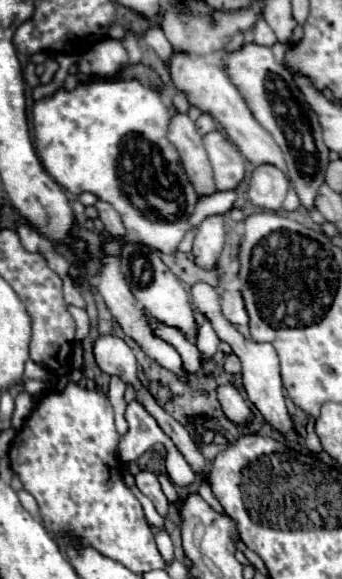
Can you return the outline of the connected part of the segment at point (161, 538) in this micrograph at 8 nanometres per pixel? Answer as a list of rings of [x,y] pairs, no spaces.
[[[161,530],[161,532],[157,532],[155,534],[155,542],[157,542],[157,548],[159,548],[159,552],[161,552],[161,556],[167,560],[167,562],[171,562],[173,558],[173,544],[171,544],[171,538],[169,538],[169,534],[167,534],[167,530]]]

